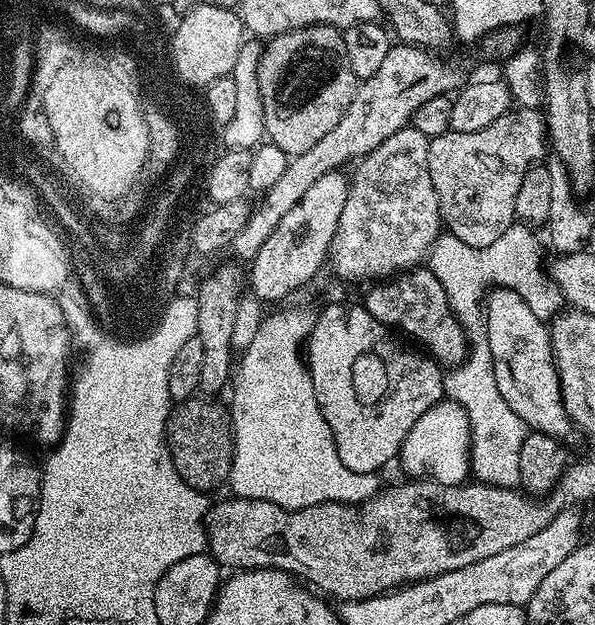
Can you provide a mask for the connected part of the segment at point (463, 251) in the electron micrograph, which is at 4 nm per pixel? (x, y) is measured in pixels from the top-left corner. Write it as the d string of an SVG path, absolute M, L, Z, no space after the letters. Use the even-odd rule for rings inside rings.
M516 223L507 228L505 235L501 235L498 239L493 239L493 243L489 243L485 247L478 249L477 247L469 247L469 243L461 243L461 239L457 239L451 233L443 231L440 232L438 239L431 245L431 252L429 254L429 268L431 270L431 274L433 274L437 279L437 283L441 283L441 287L447 296L447 302L449 303L451 312L455 314L455 317L458 319L460 324L463 325L463 329L467 333L467 339L469 342L469 352L463 358L463 361L446 370L443 379L443 391L444 394L450 398L450 400L455 401L458 405L460 405L460 407L463 408L465 415L469 419L469 427L471 428L471 432L469 434L469 469L473 474L473 477L475 473L474 480L485 485L496 485L502 489L513 489L519 485L519 476L521 475L521 443L525 443L529 430L527 428L527 424L525 424L525 422L521 419L521 415L517 415L517 411L513 411L513 407L509 407L509 403L505 403L505 399L501 399L501 391L497 391L497 379L493 375L491 352L489 351L489 343L487 342L487 326L485 324L485 294L492 287L517 291L517 295L521 295L521 299L525 299L525 303L529 303L529 308L533 310L533 315L537 315L541 318L541 320L546 322L550 322L552 318L554 318L556 314L564 308L565 305L563 293L555 285L554 279L549 276L548 270L545 268L545 261L543 265L543 253L539 250L539 241L531 233L534 232L532 232L528 226L522 223Z

